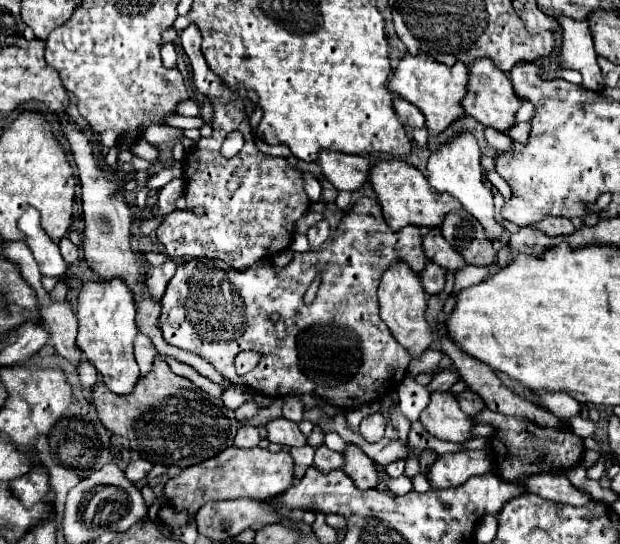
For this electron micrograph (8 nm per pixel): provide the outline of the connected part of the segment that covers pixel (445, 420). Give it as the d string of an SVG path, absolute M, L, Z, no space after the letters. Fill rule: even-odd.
M434 391L430 405L422 411L420 421L424 429L442 441L464 443L472 439L472 419L460 409L456 395L450 391Z

